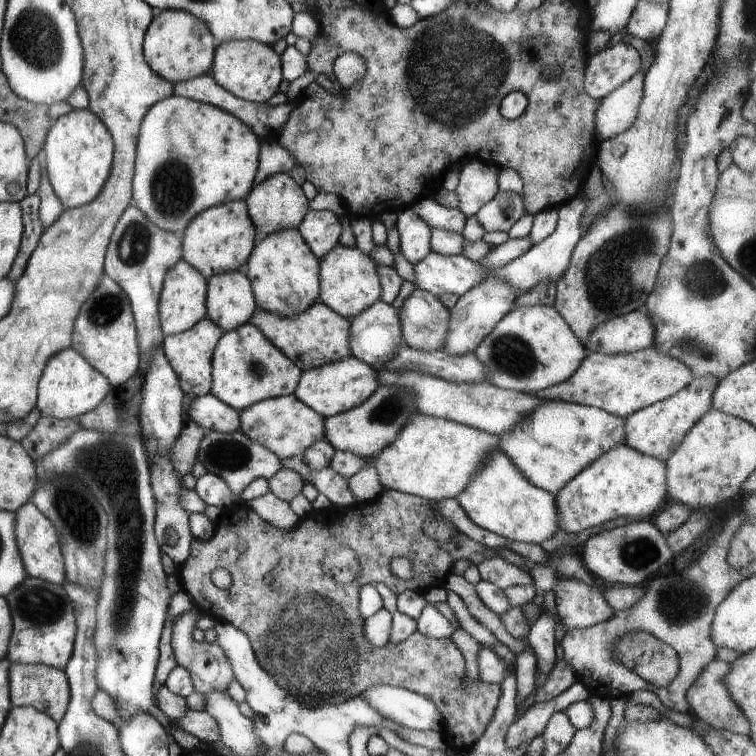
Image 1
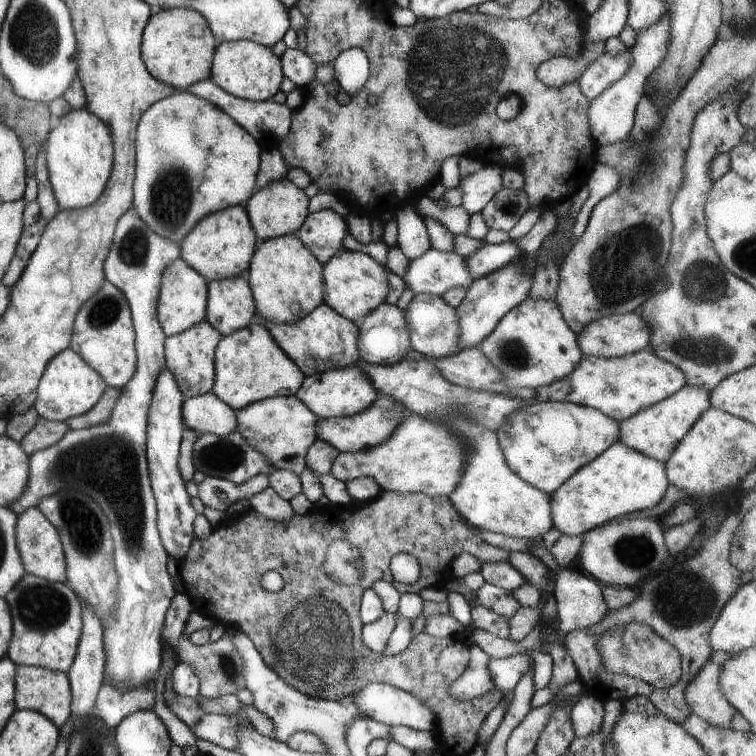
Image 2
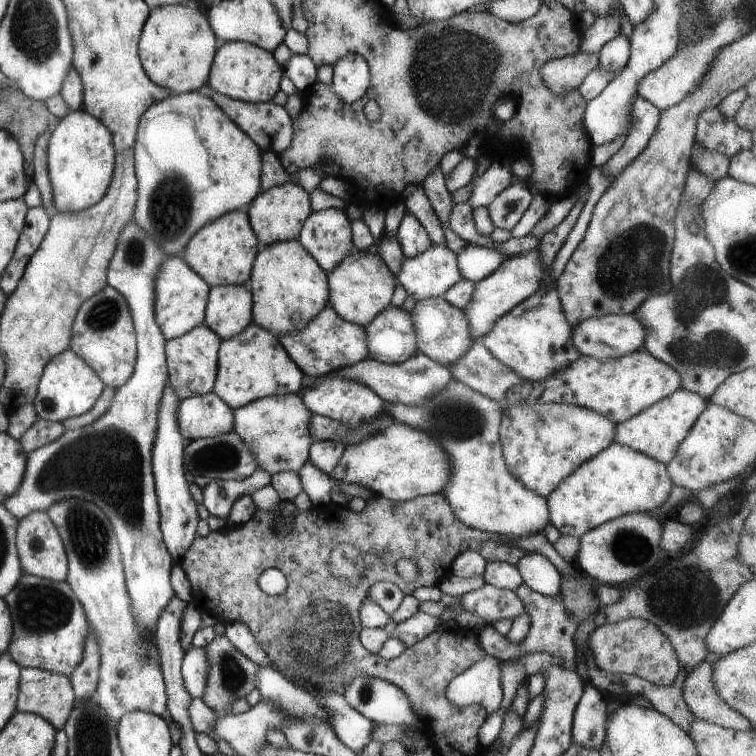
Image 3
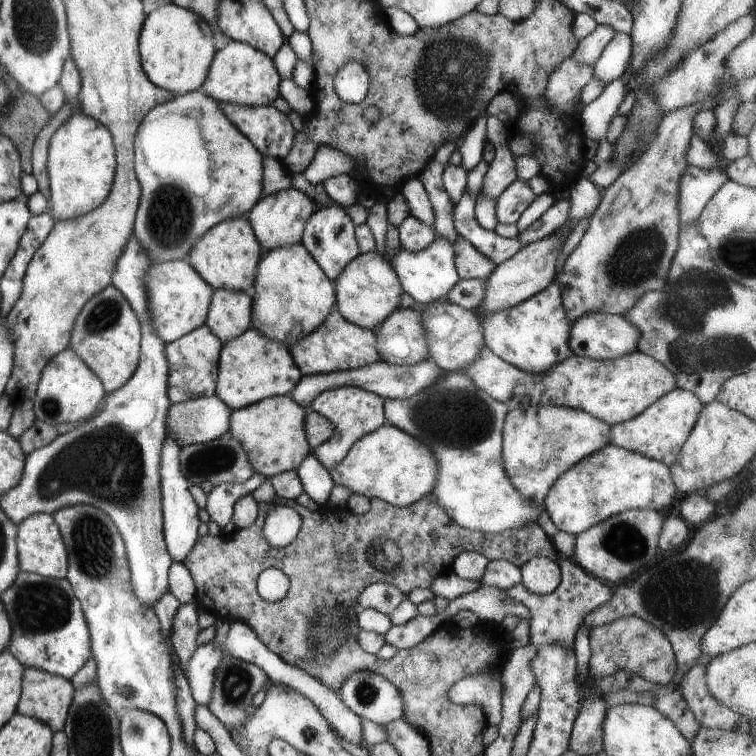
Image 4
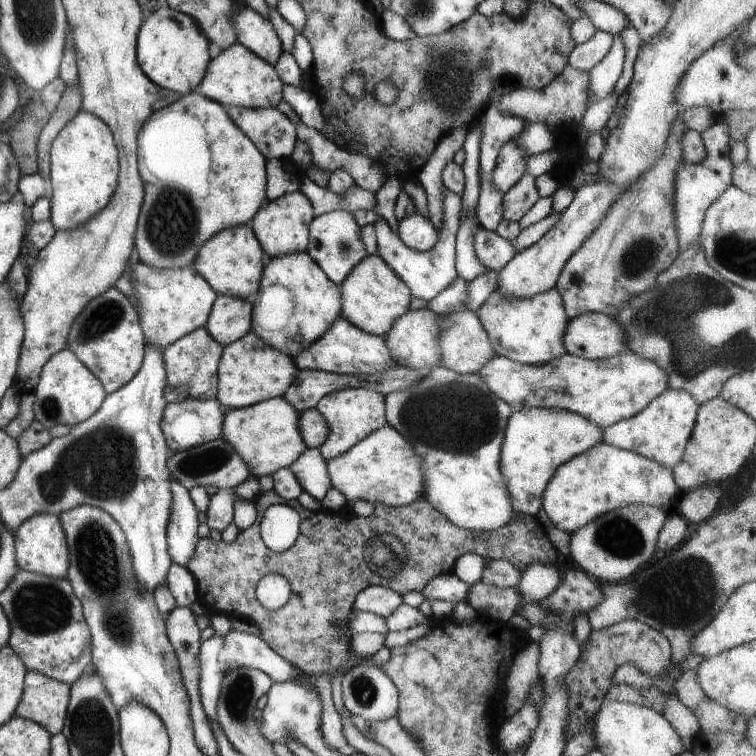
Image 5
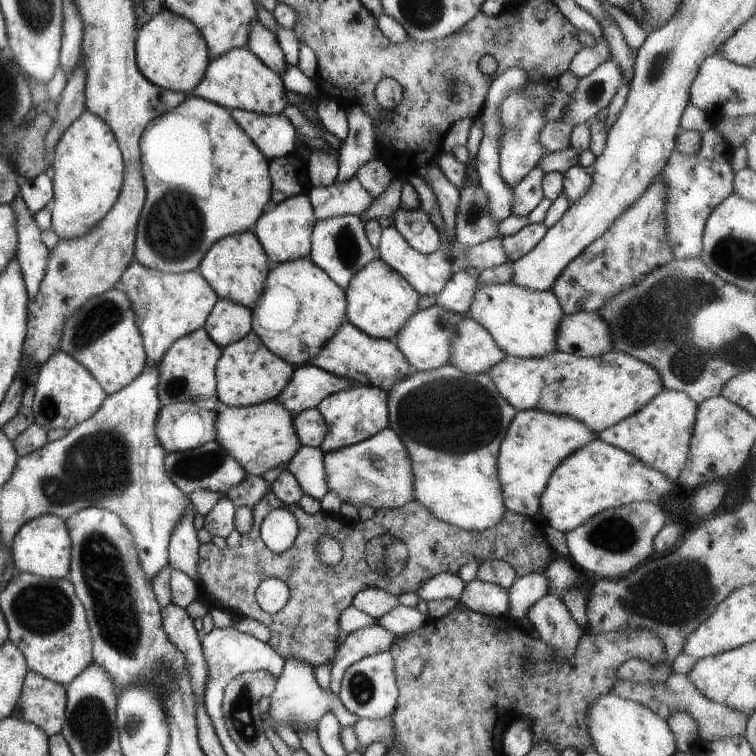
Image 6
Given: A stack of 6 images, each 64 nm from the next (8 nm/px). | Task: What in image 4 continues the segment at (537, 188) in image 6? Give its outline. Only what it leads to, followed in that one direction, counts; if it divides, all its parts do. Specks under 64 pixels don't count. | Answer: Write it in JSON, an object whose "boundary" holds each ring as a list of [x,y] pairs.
{"boundary":[[[516,178],[494,200],[494,218],[497,223],[515,225],[523,210],[533,202],[528,182]]]}

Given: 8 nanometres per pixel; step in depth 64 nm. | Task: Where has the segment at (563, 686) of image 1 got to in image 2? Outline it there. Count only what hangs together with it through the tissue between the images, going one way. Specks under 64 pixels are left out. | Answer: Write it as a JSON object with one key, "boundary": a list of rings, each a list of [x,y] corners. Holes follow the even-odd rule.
{"boundary":[[[554,618],[554,621],[551,621],[550,624],[543,623],[543,630],[533,628],[519,641],[510,640],[509,638],[500,638],[483,629],[473,630],[470,637],[471,641],[473,641],[477,647],[481,648],[481,650],[491,658],[507,658],[507,656],[523,654],[523,652],[527,652],[527,650],[542,652],[551,656],[551,680],[549,680],[547,686],[543,686],[541,690],[535,690],[533,696],[529,700],[529,708],[539,708],[539,706],[549,703],[549,700],[555,696],[555,692],[557,692],[561,686],[565,686],[565,684],[569,684],[569,682],[573,682],[573,680],[577,678],[577,670],[573,664],[573,660],[571,660],[571,657],[567,654],[567,650],[565,650],[565,646],[563,646],[563,638],[565,638],[565,634],[559,634],[559,632],[557,632],[557,626],[559,626],[559,620]],[[552,624],[555,625],[552,626]]]}

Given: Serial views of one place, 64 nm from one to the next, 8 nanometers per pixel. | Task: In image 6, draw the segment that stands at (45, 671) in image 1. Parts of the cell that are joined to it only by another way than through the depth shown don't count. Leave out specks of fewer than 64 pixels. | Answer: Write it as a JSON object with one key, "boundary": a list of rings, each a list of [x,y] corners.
{"boundary":[[[28,670],[10,715],[34,724],[50,737],[62,729],[65,705],[64,684],[57,684]]]}

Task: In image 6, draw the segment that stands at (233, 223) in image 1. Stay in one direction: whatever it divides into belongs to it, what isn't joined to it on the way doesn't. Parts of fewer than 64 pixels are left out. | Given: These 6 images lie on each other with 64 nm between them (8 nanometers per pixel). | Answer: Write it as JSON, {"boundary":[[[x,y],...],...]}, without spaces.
{"boundary":[[[249,228],[239,234],[229,234],[219,238],[205,251],[196,271],[207,281],[218,298],[230,300],[239,306],[252,308],[261,296],[263,282],[267,278],[270,265],[268,258],[256,240],[254,231]]]}

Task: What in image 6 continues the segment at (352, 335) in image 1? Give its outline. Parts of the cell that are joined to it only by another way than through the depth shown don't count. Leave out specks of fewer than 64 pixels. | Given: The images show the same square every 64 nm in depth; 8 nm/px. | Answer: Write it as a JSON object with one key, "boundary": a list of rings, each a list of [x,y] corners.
{"boundary":[[[437,304],[417,309],[415,314],[405,320],[393,341],[412,370],[428,371],[445,366],[449,362],[449,342],[453,336],[457,336],[457,324],[463,317],[463,313],[449,312],[447,308],[441,308]]]}

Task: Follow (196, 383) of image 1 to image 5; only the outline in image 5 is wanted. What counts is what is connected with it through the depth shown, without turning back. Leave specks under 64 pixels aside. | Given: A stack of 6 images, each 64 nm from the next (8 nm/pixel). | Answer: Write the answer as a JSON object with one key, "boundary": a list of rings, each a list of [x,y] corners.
{"boundary":[[[205,327],[189,331],[162,350],[165,366],[163,400],[166,403],[181,402],[186,398],[213,400],[216,398],[217,368],[223,347],[215,342]]]}

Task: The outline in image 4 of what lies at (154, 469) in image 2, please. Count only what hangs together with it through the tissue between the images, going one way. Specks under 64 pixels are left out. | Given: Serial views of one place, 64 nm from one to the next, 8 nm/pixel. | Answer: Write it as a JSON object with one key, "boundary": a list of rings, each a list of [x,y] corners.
{"boundary":[[[166,418],[164,422],[164,442],[158,453],[158,482],[160,491],[160,502],[162,509],[162,534],[167,553],[174,563],[182,563],[188,556],[197,539],[198,520],[197,504],[189,494],[187,480],[181,475],[179,454],[181,446],[170,437],[167,431]]]}

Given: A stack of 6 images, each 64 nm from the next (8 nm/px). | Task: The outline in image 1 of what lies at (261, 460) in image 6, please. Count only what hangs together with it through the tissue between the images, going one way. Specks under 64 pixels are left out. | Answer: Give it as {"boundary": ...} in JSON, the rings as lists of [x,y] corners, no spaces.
{"boundary":[[[283,395],[279,397],[267,398],[257,401],[251,406],[238,411],[239,431],[253,442],[261,444],[265,450],[270,450],[279,458],[281,466],[299,474],[304,482],[313,483],[318,491],[326,496],[335,507],[352,507],[356,504],[353,495],[349,492],[348,478],[341,478],[335,474],[330,466],[323,470],[311,470],[303,462],[303,450],[312,445],[317,440],[323,439],[325,428],[323,428],[324,417],[313,412],[306,404],[299,402],[294,395]]]}

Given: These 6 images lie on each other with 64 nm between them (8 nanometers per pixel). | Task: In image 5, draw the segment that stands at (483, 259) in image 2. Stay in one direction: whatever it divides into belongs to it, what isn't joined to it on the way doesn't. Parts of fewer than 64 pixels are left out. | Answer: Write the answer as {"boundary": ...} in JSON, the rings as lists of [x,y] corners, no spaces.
{"boundary":[[[473,208],[467,216],[459,216],[458,229],[455,233],[454,267],[457,276],[463,278],[465,282],[473,280],[481,272],[487,272],[487,268],[483,268],[475,256],[475,240],[473,240],[475,228],[481,228],[481,224],[479,224],[479,220],[475,216],[475,208]]]}

